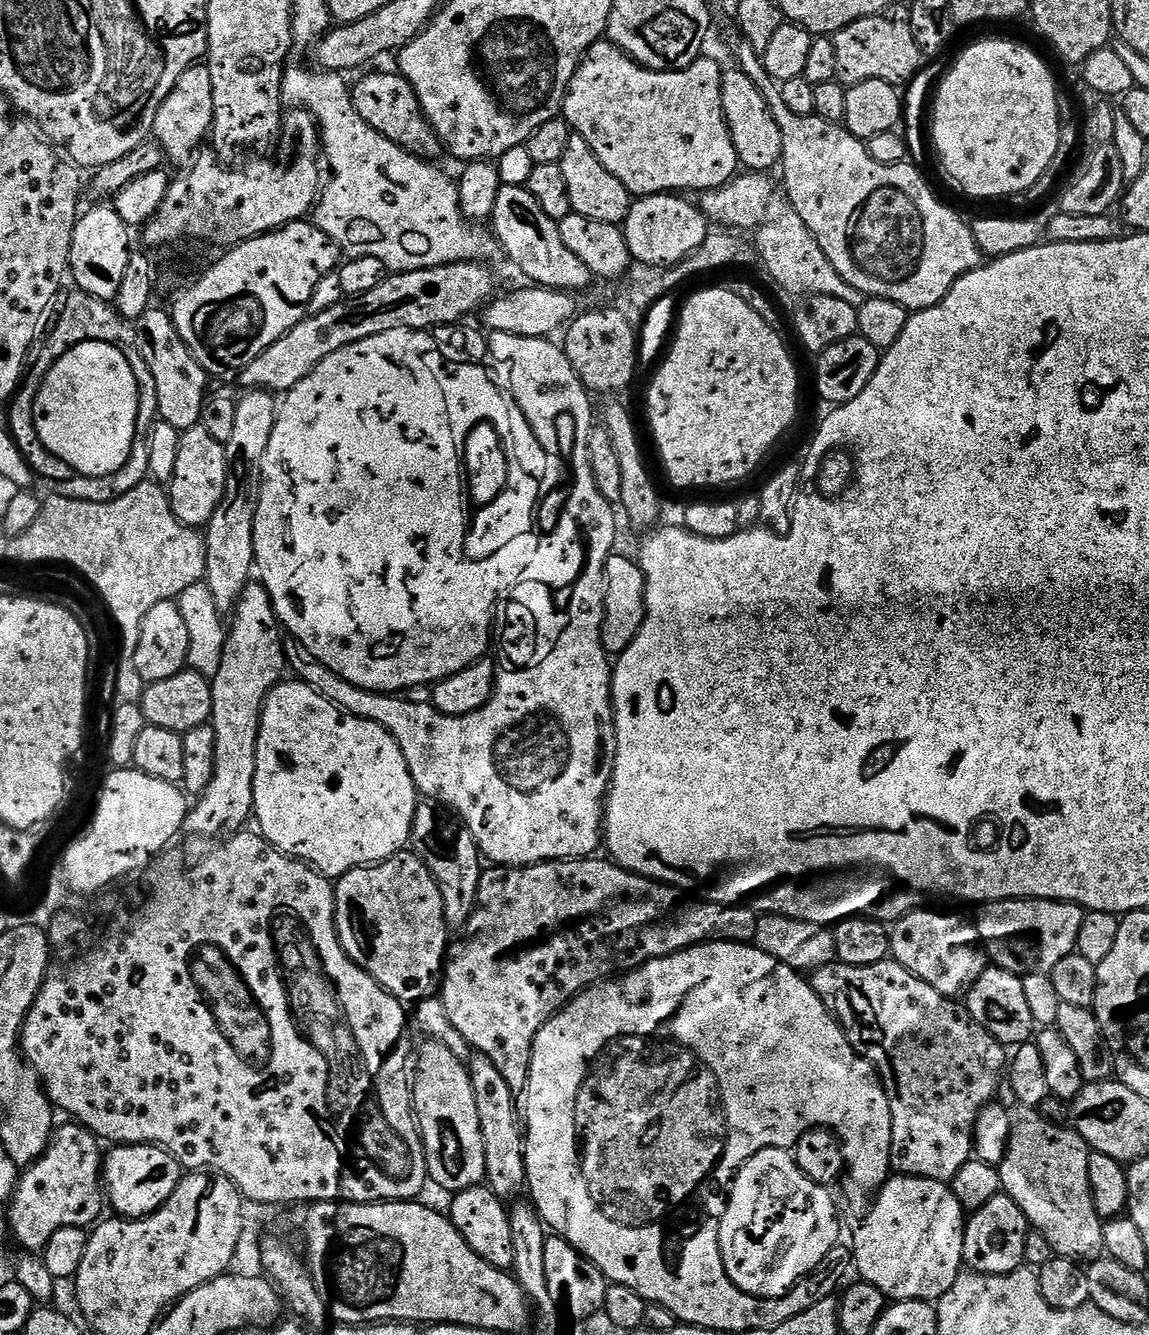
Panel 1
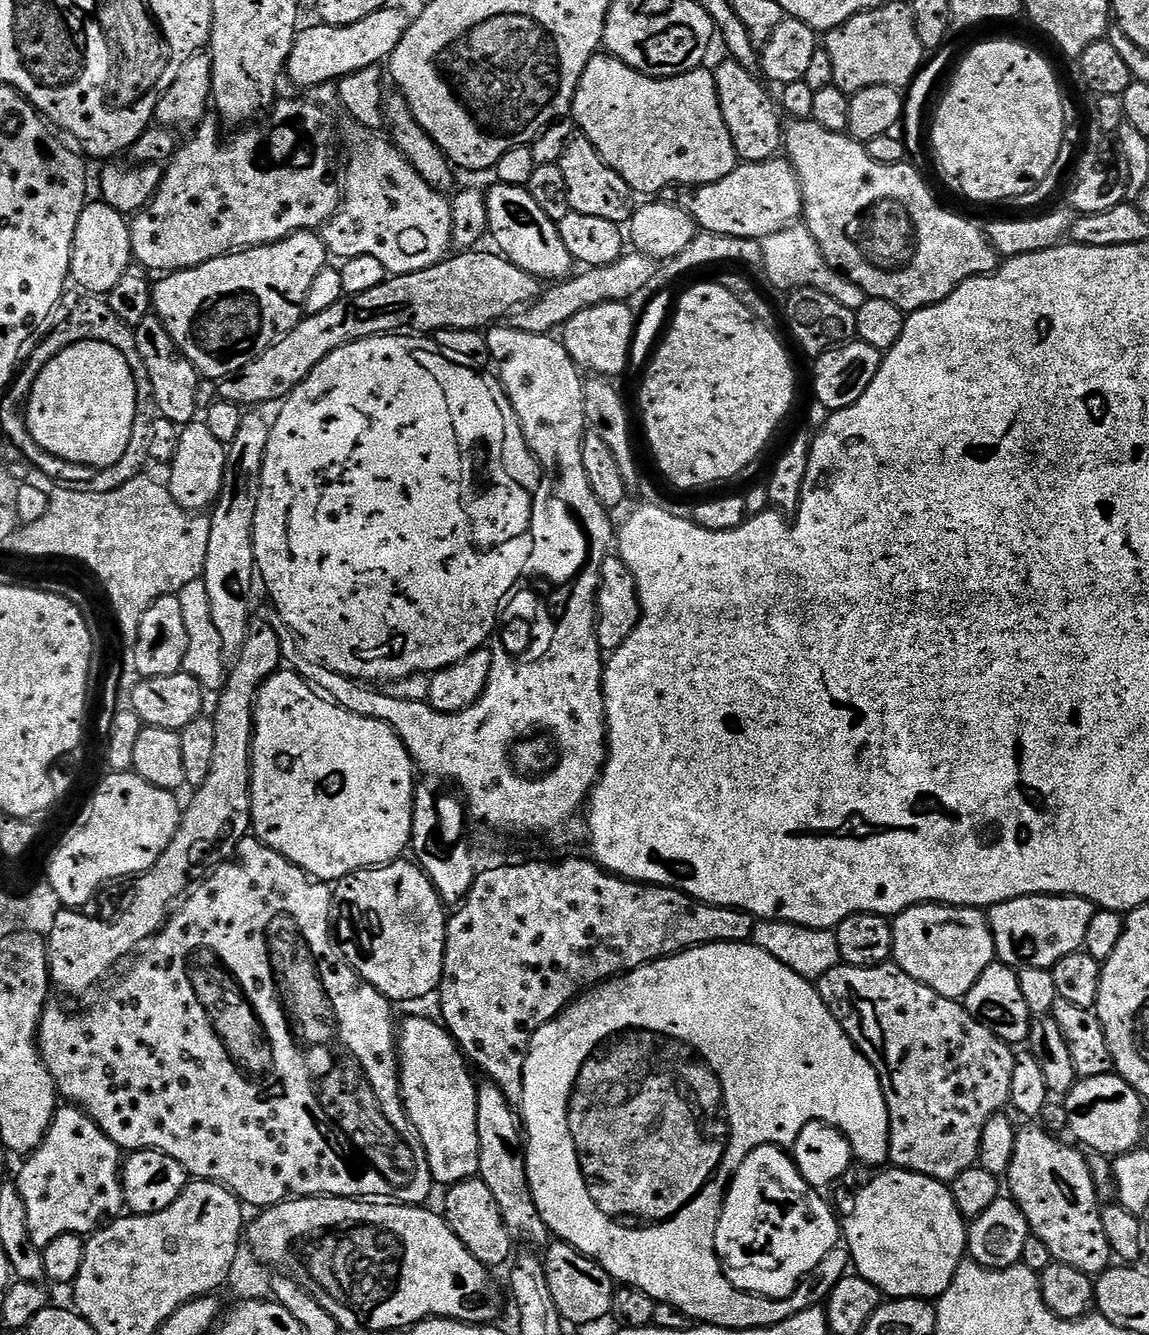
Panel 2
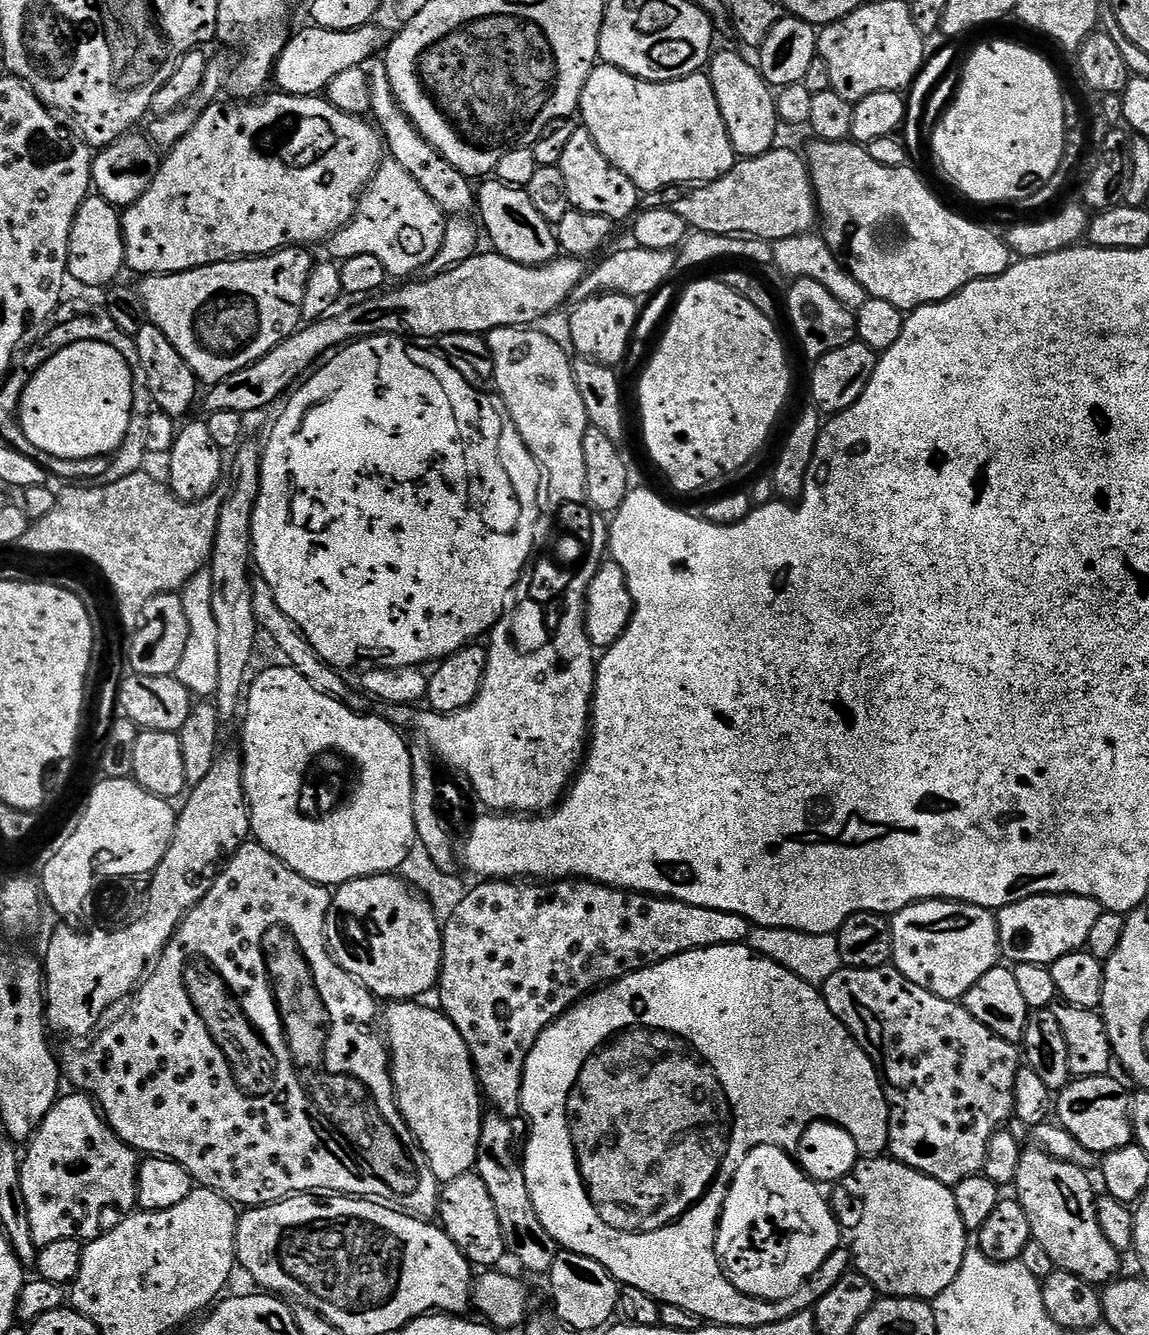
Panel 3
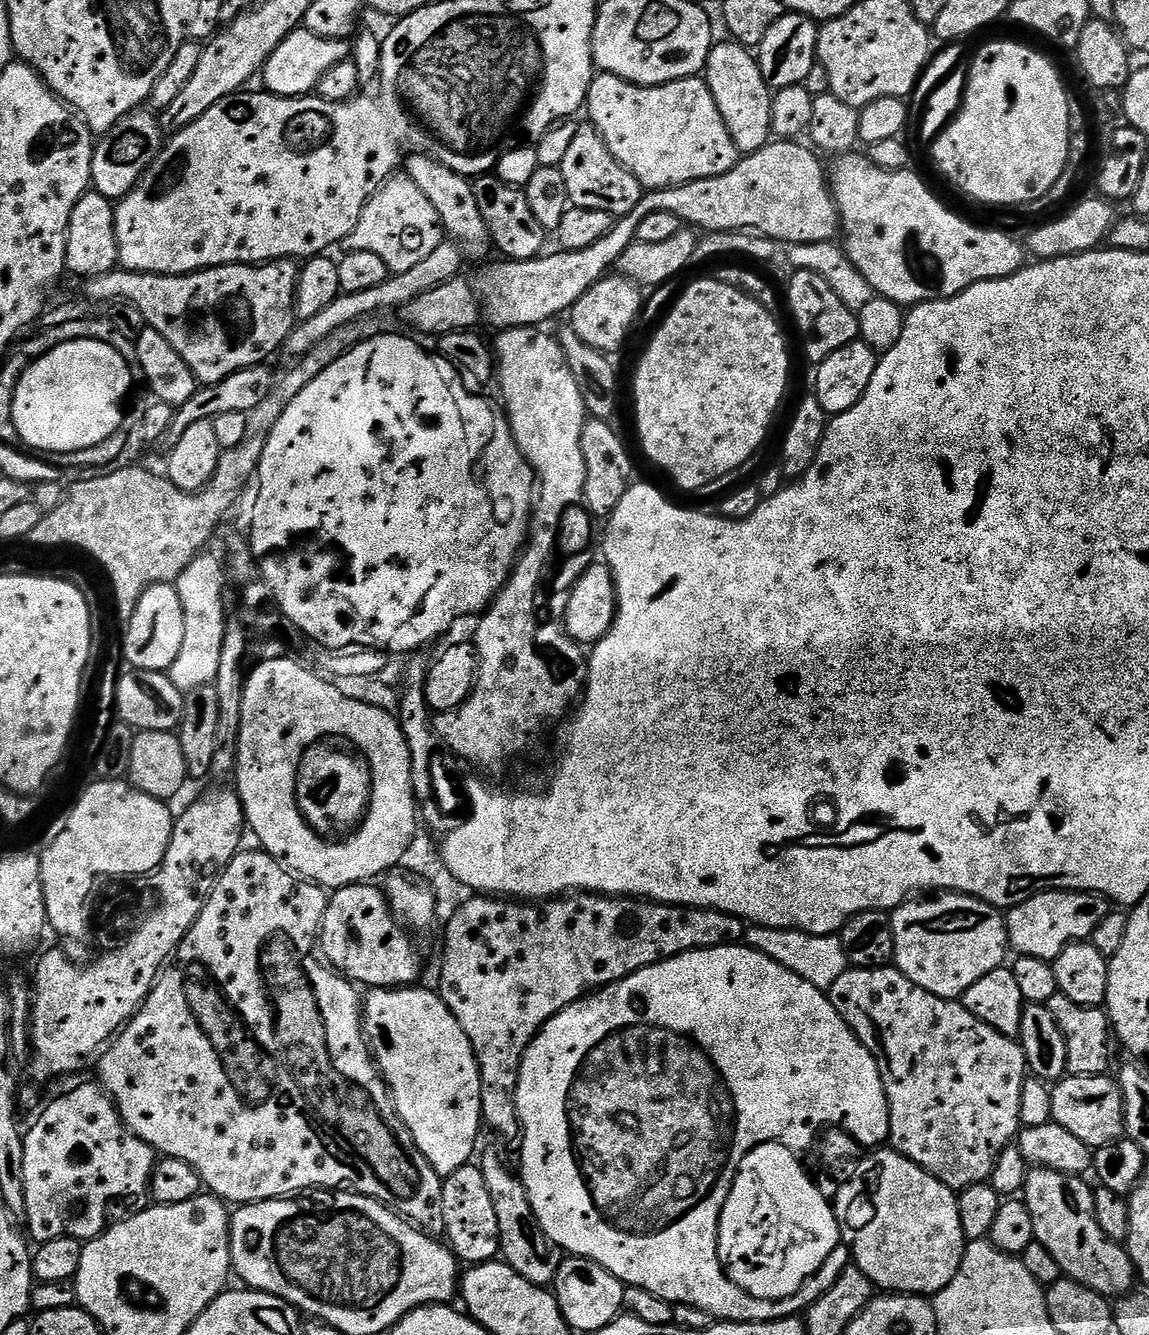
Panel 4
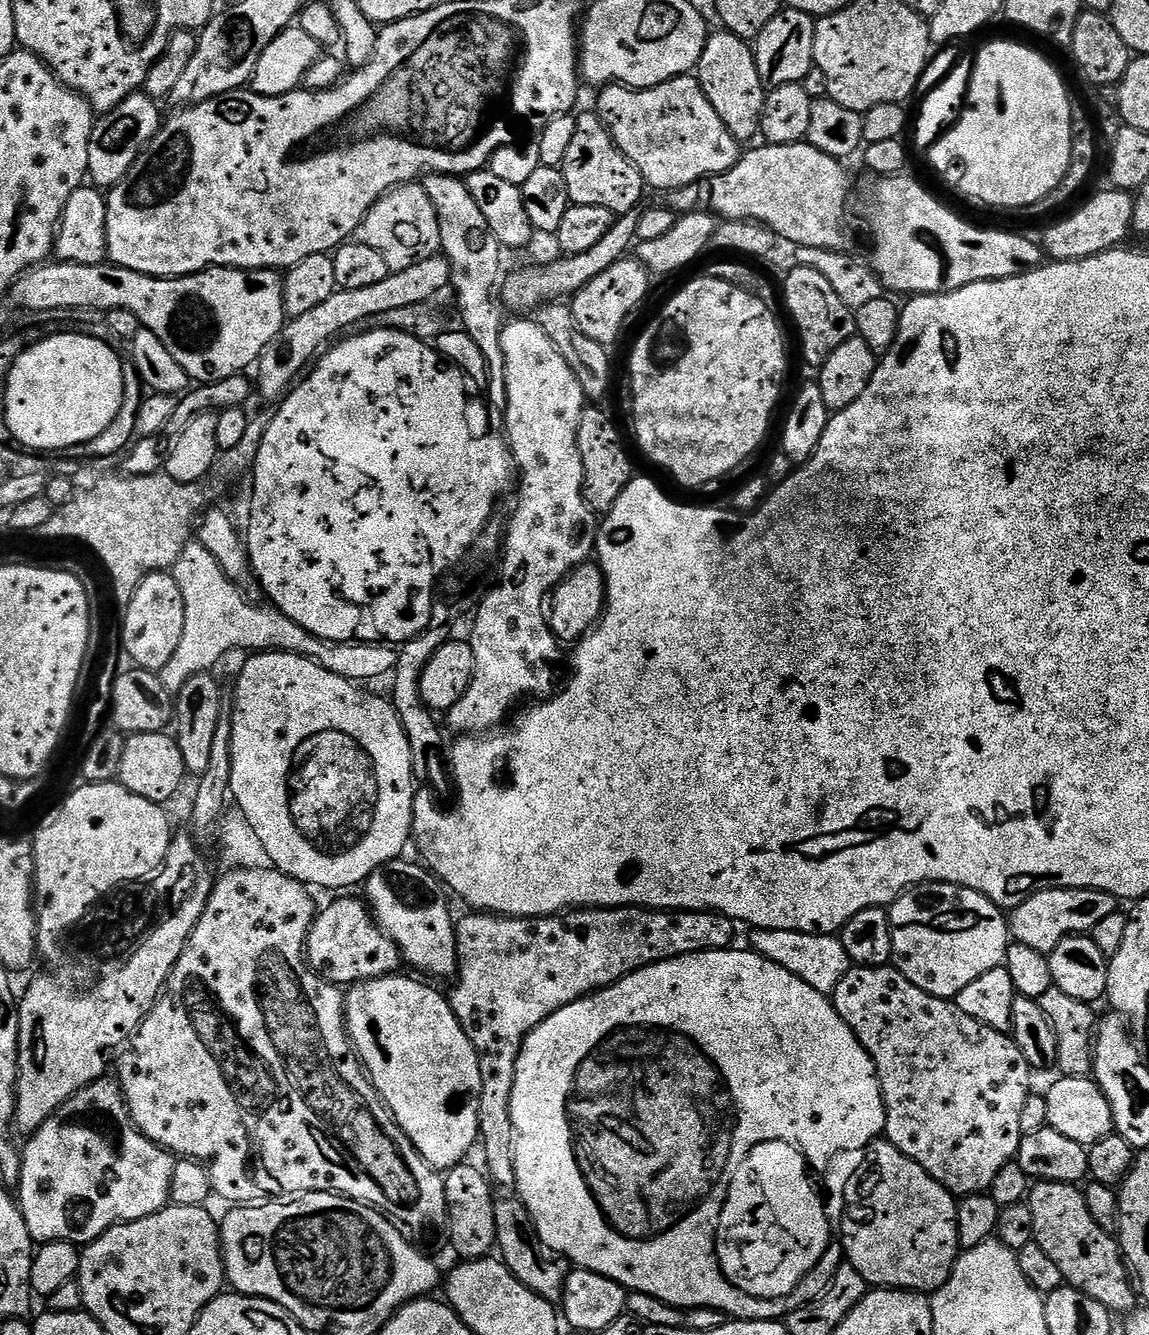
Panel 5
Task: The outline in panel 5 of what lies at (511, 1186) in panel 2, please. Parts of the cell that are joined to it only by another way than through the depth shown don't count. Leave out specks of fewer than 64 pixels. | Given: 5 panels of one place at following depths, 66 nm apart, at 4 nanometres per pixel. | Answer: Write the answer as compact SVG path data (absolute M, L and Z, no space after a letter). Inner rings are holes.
M518 1198L497 1199L494 1226L499 1259L514 1274L514 1278L518 1278L518 1282L525 1284L530 1290L534 1290L534 1294L553 1302L559 1301L564 1294L564 1283L570 1271L569 1265L561 1262L556 1252L550 1250L546 1242L542 1242L542 1234L538 1234L534 1218L530 1218L530 1210L526 1210L524 1203Z

